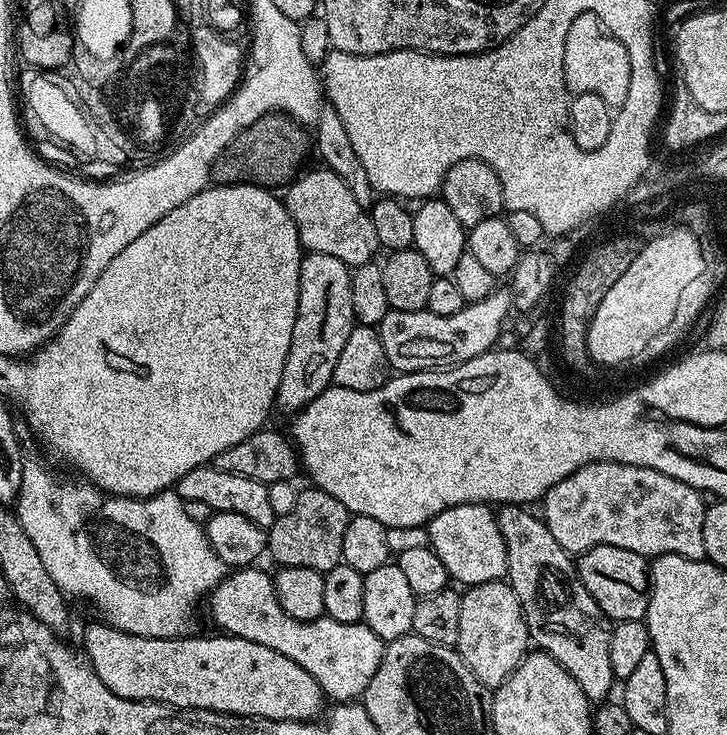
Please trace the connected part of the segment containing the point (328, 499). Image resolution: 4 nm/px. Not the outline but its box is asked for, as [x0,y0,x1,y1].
[267,486,350,573]

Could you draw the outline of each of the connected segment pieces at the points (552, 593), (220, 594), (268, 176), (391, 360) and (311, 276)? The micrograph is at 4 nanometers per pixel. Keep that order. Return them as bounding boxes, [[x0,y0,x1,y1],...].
[[496,504,617,701],[207,566,385,702],[210,112,310,190],[378,290,511,374],[276,252,356,414]]

